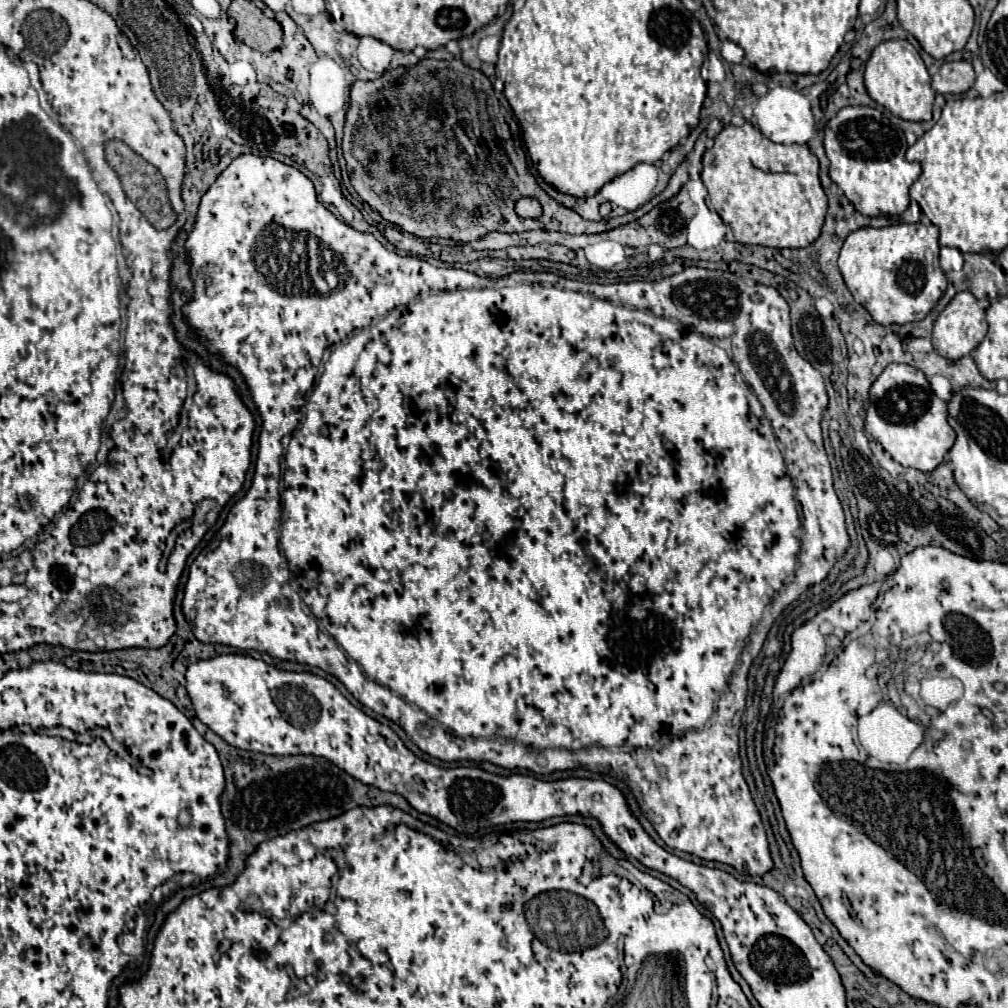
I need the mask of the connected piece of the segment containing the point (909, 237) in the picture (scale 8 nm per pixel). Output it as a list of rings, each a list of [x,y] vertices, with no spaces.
[[[898,223],[898,225],[888,225],[882,229],[862,227],[846,237],[838,257],[838,267],[854,299],[874,317],[876,323],[904,325],[910,321],[924,319],[946,289],[946,277],[938,265],[938,251],[940,251],[938,229],[934,225]]]

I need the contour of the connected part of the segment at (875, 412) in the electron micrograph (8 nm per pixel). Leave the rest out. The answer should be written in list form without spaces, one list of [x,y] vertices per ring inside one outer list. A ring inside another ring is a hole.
[[[888,365],[870,387],[870,407],[866,411],[866,431],[882,443],[884,451],[904,467],[930,473],[942,461],[956,441],[948,425],[946,403],[934,395],[924,373],[910,365]]]

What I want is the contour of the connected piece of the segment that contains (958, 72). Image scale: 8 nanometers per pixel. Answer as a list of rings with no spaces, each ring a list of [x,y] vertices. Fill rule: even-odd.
[[[968,61],[944,63],[932,77],[932,89],[938,93],[964,93],[974,85],[974,69]]]

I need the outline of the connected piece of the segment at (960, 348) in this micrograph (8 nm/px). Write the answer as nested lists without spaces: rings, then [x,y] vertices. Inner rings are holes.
[[[960,291],[946,305],[946,309],[936,317],[934,331],[932,331],[932,345],[938,355],[956,361],[956,359],[968,355],[984,339],[986,329],[988,329],[988,325],[984,319],[984,309],[978,305],[978,299],[970,291]]]

